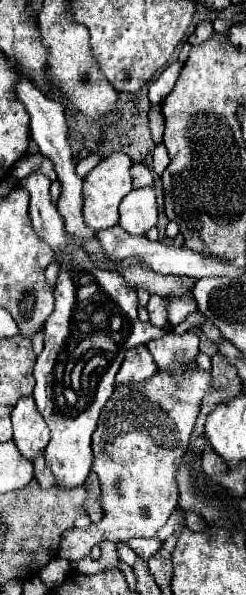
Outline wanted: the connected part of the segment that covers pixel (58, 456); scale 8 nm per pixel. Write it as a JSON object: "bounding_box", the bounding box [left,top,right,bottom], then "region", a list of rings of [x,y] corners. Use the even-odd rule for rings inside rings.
{"bounding_box":[21,171,172,489],"region":[[[33,171],[21,181],[21,187],[31,195],[29,213],[35,231],[53,251],[63,249],[73,261],[59,263],[61,273],[55,285],[55,309],[45,321],[45,349],[33,367],[37,381],[33,399],[51,429],[51,441],[45,449],[47,467],[53,471],[57,487],[75,489],[85,485],[91,471],[91,435],[103,405],[115,389],[115,375],[127,349],[147,345],[172,328],[161,329],[143,323],[137,317],[139,301],[135,289],[129,287],[117,271],[97,269],[87,253],[71,245],[57,207],[51,203],[49,185],[49,179],[41,171]],[[83,285],[93,285],[99,293],[79,293]]]}

